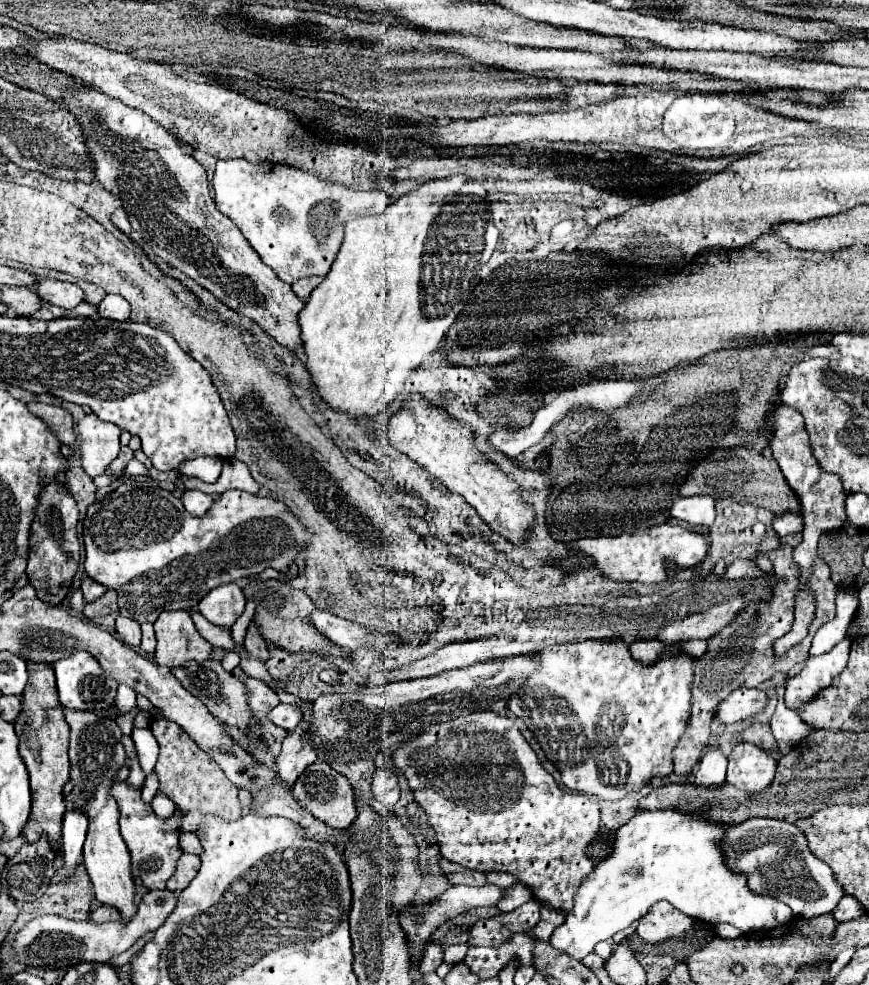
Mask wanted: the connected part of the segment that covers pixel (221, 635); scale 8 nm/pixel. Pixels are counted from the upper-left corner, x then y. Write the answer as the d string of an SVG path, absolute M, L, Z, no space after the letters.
M190 609L190 615L192 615L192 621L194 621L194 625L198 627L200 635L202 635L206 641L210 641L212 645L222 647L222 649L226 649L226 651L234 649L234 641L232 641L232 635L230 635L228 629L216 627L216 625L208 623L208 621L204 619L204 615L198 613L196 609Z

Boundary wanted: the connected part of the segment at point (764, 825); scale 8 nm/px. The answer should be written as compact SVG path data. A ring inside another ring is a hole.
M754 817L744 823L730 825L724 839L724 855L732 871L748 875L750 889L782 899L792 907L794 915L800 917L832 913L832 903L840 903L846 895L842 887L838 887L830 867L812 855L806 835L802 835L802 831L788 821Z

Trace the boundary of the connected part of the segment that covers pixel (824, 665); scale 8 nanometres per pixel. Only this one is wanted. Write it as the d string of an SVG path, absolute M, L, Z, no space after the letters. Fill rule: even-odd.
M844 639L828 653L808 657L804 669L786 681L784 691L786 707L796 711L806 699L816 695L818 689L828 687L832 679L846 667L848 653L850 653L850 639Z

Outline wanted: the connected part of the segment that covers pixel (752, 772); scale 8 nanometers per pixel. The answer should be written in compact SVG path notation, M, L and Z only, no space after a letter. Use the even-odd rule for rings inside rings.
M738 743L728 757L726 781L748 795L758 795L770 787L776 765L770 753L758 751L752 743Z

